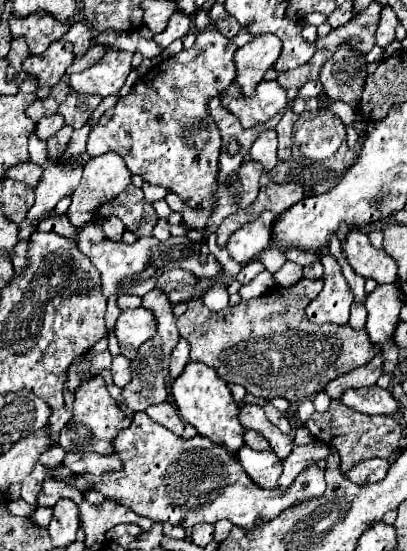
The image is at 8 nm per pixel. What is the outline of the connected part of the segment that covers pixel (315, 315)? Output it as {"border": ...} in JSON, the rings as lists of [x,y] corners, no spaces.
{"border":[[[328,251],[318,253],[318,257],[324,265],[324,289],[306,307],[306,315],[312,323],[348,323],[354,293],[344,279],[336,257],[332,257]]]}

